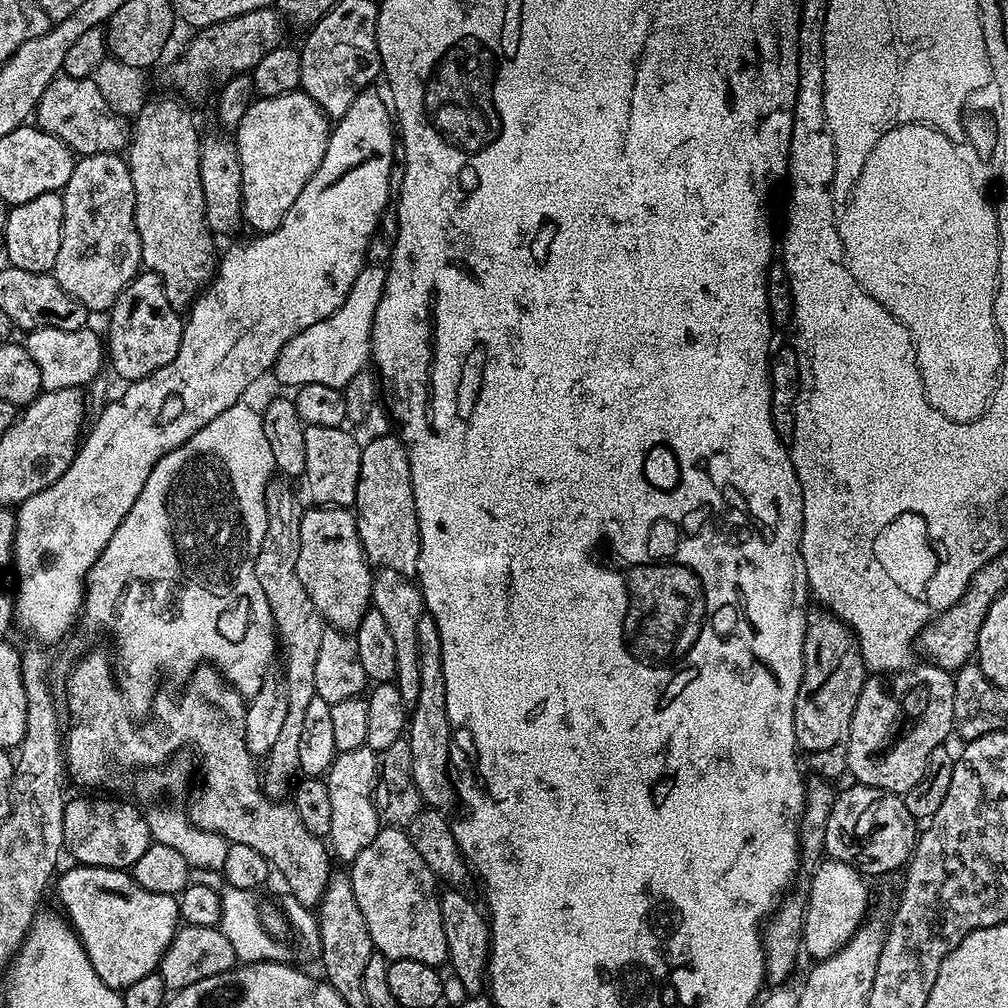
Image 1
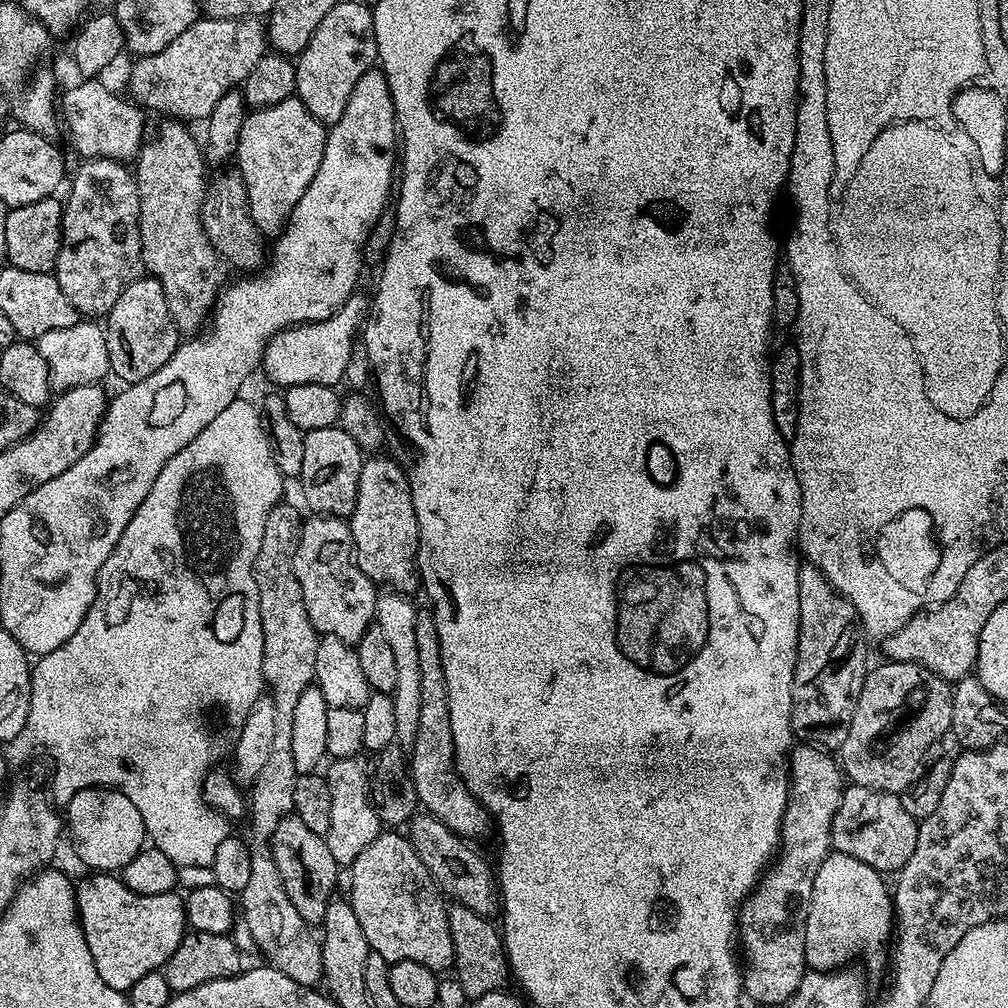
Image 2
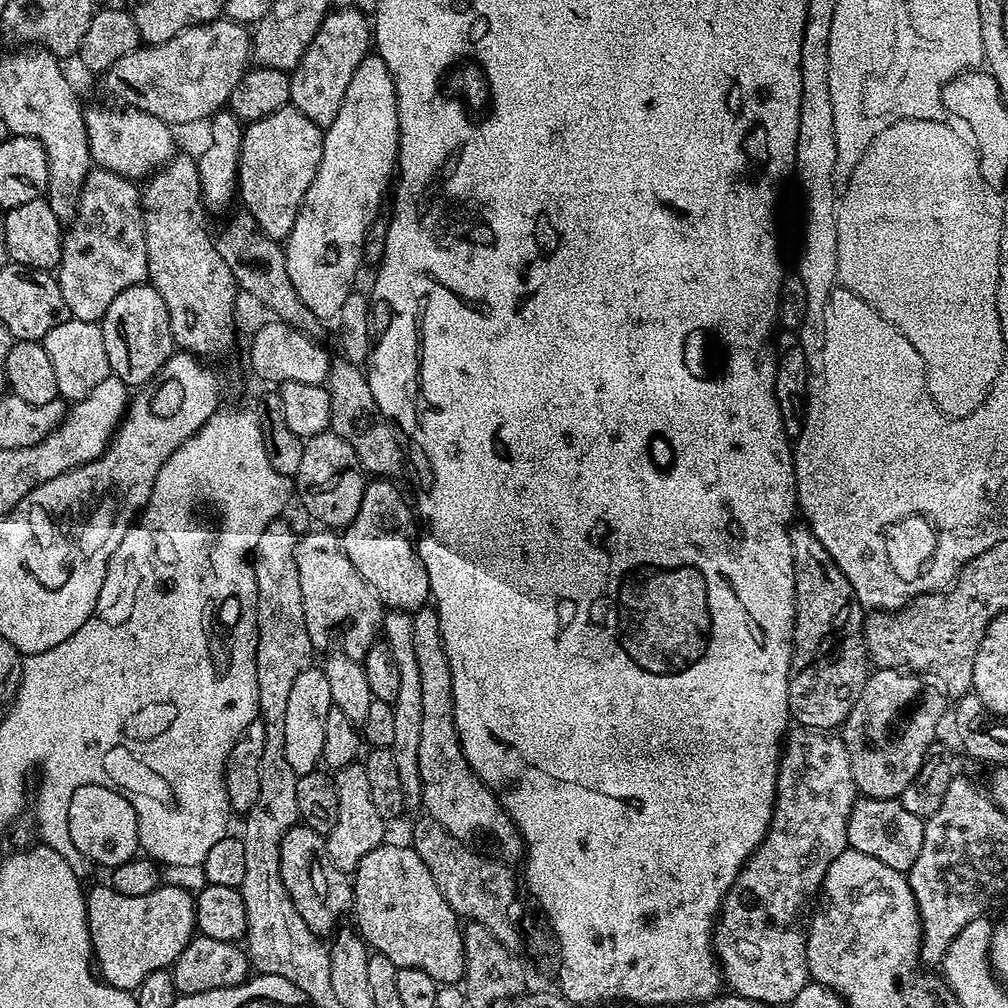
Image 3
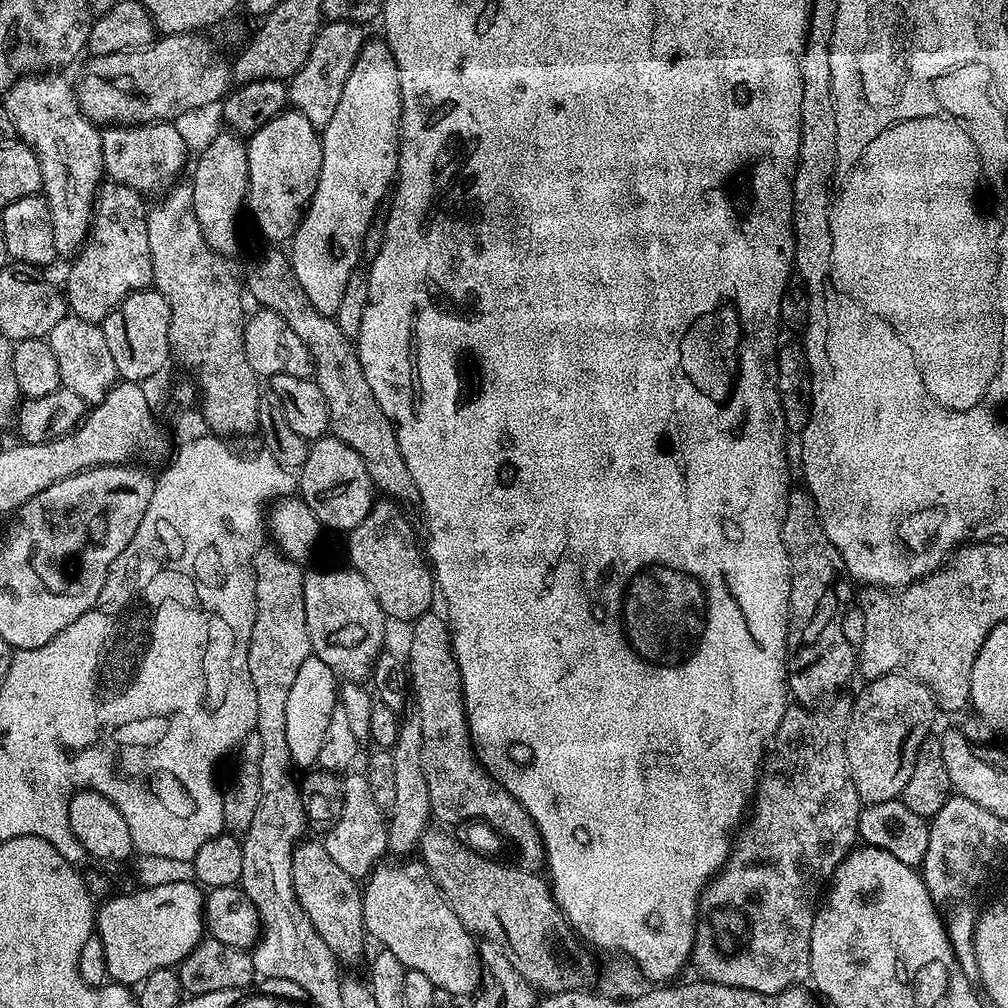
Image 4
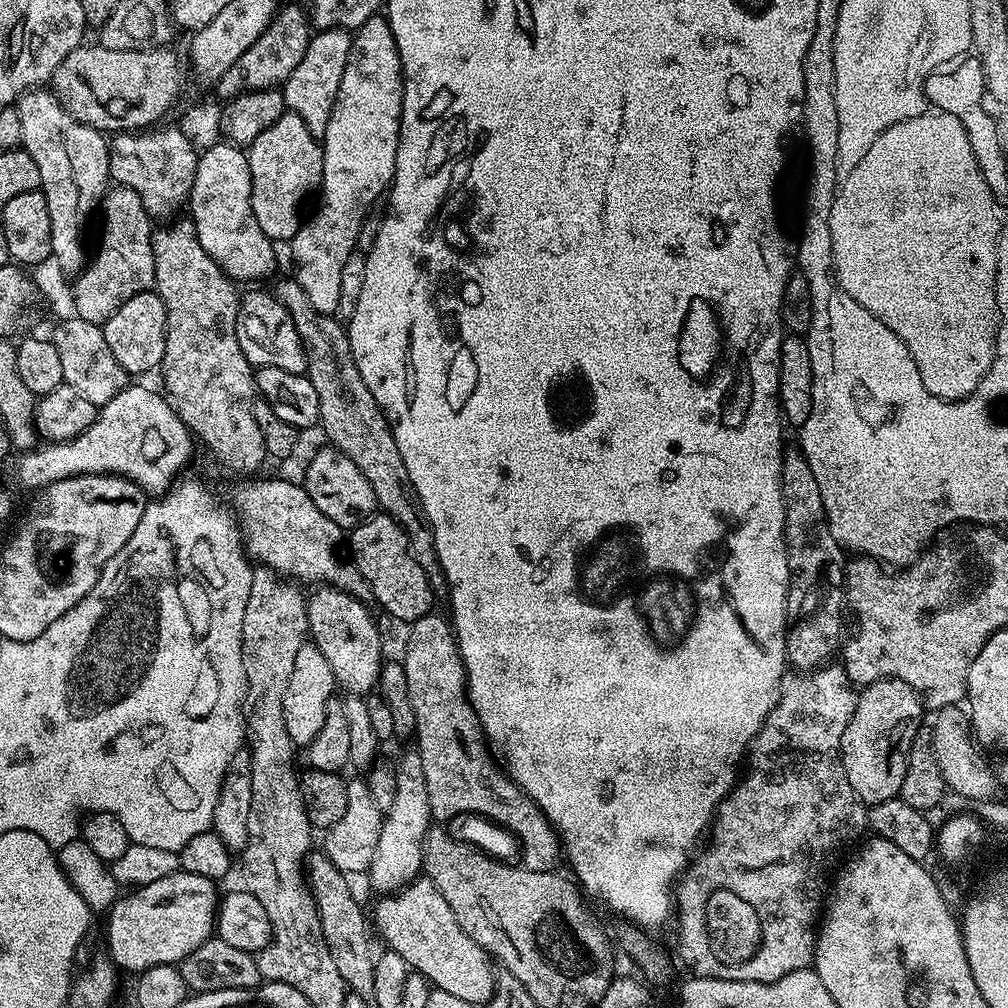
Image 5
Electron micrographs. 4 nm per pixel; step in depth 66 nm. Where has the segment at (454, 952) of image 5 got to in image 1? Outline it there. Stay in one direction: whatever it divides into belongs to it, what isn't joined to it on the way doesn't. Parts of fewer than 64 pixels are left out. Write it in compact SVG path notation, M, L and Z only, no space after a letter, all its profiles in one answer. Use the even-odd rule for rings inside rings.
M387 826L381 827L380 833L374 838L374 842L370 842L370 846L366 846L366 850L362 850L362 854L358 854L358 858L351 861L350 875L352 878L352 885L354 886L354 898L358 898L358 910L362 910L362 918L366 918L366 930L370 930L373 949L375 949L379 955L384 956L389 962L393 960L422 962L426 966L430 966L434 969L439 969L441 967L440 963L443 965L445 961L447 961L448 947L446 946L446 930L442 930L442 910L440 909L438 881L434 873L430 870L430 866L426 866L422 854L418 854L414 842L410 842L410 838L405 829L389 828Z

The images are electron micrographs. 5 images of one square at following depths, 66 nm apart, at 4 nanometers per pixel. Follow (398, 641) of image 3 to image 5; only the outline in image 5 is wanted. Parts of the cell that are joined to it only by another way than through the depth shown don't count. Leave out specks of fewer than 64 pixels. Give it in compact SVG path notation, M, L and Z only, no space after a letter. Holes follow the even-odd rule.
M419 751L404 752L400 760L395 761L396 784L394 793L394 806L384 813L382 822L382 834L378 837L378 850L374 850L374 862L369 866L366 876L372 879L372 884L380 894L395 894L407 884L421 875L424 867L424 836L429 828L433 827L432 811L428 801L428 791L426 790L426 770L422 770L422 758Z

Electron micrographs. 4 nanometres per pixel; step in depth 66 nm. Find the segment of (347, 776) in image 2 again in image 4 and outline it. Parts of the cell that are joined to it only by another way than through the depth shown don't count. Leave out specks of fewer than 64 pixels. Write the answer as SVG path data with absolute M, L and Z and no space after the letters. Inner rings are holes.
M352 770L341 779L342 786L342 818L334 822L334 826L323 837L322 843L326 854L338 867L350 874L352 879L360 882L381 863L382 857L388 852L388 822L385 809L374 802L370 795L370 782L366 782L363 771Z

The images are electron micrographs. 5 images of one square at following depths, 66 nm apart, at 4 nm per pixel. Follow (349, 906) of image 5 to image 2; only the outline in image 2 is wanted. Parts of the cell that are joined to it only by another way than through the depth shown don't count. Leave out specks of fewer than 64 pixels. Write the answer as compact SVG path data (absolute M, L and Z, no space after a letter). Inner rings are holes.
M295 814L287 816L270 837L272 857L278 866L278 874L284 883L290 902L294 902L294 910L302 914L302 918L310 926L321 923L326 908L337 895L336 872L338 865L334 862L334 854L330 854L328 841L323 836L314 834Z

